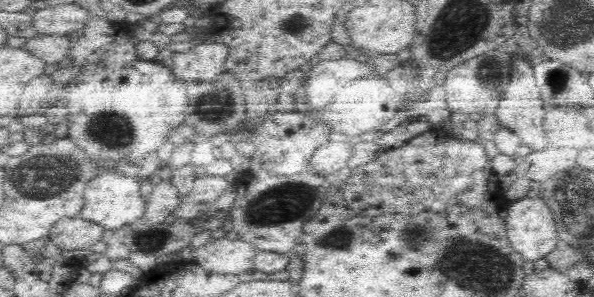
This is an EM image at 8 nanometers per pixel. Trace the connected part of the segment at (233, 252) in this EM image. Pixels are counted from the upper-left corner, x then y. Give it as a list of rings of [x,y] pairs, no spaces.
[[[216,234],[195,250],[194,263],[214,273],[236,275],[252,271],[252,255],[256,249],[250,243]]]

